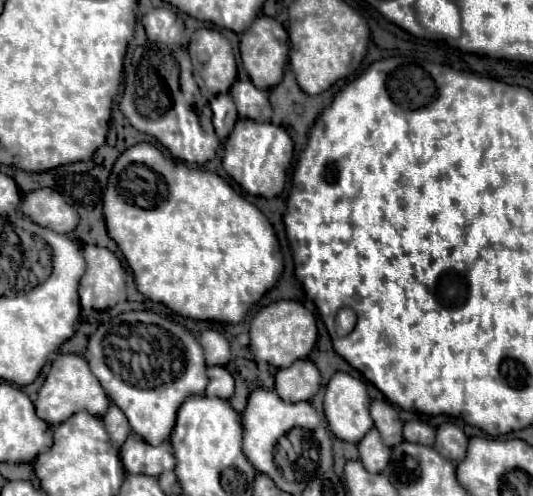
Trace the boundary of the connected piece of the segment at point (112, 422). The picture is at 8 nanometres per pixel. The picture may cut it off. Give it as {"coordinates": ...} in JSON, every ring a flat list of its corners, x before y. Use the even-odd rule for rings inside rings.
{"coordinates":[[112,404,106,412,106,416,102,418,102,422,110,434,110,442,114,444,114,448,120,448,130,434,130,424,128,424,124,412,116,404]]}

